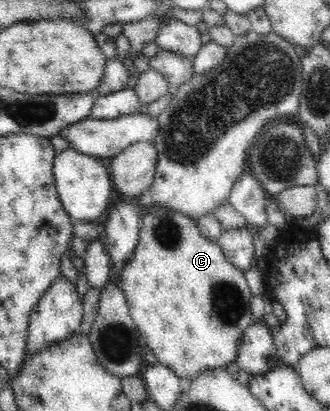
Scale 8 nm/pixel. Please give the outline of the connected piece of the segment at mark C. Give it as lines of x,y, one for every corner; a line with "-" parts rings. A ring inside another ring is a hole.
166,208
144,209
143,212
139,213
139,219
140,228
134,252
124,263
119,280
116,280
127,298
129,313
137,331
146,340
146,346
152,348
158,363
166,365
168,369
171,369
178,377
182,378
184,382
194,381
200,373
210,373
211,370
226,368
232,360
237,360
240,339
243,337
246,327
252,322
250,300
252,300
253,295
246,283
244,272
228,261
228,257
226,257
220,245
204,237
200,233
196,221
186,217
186,214
169,212

